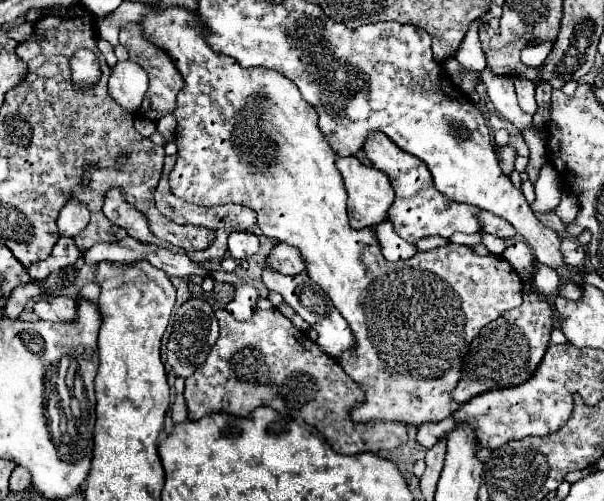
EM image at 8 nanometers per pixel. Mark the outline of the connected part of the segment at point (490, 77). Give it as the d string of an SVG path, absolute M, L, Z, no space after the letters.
M484 68L482 82L486 84L488 98L500 116L510 120L518 130L522 130L524 126L532 126L532 116L522 112L522 108L518 106L512 76L500 76L494 74L490 68Z

